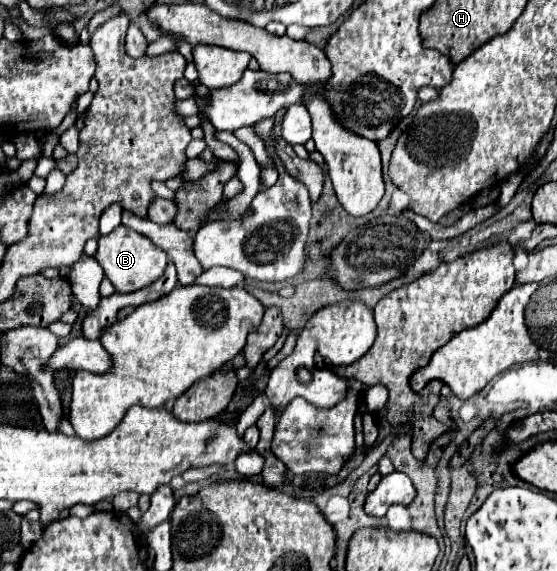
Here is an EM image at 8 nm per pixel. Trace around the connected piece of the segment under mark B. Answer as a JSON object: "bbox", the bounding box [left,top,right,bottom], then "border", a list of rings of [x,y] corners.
{"bbox":[94,225,168,293],"border":[[[124,225],[116,227],[110,235],[104,235],[98,239],[98,251],[94,257],[104,269],[106,277],[116,287],[116,291],[120,293],[132,293],[132,291],[144,289],[146,285],[152,285],[152,281],[164,275],[168,267],[168,255],[160,247],[156,247],[146,235],[132,231]]]}

